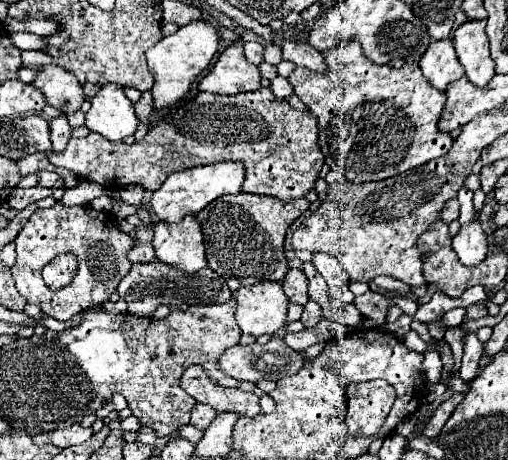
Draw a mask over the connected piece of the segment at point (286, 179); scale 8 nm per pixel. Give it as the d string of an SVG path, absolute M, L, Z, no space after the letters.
M258 89L250 93L236 95L214 95L214 93L198 93L194 99L176 105L168 115L160 117L156 125L148 131L142 141L126 145L124 141L108 141L98 133L90 133L84 139L72 137L62 153L48 153L50 163L60 169L72 171L76 177L100 183L108 189L122 189L126 185L140 185L146 191L156 191L166 181L166 177L174 171L182 171L186 167L208 165L218 161L238 161L246 169L242 191L272 195L282 201L292 201L296 197L304 197L324 165L322 151L318 149L318 123L316 117L308 111L296 111L288 105L288 101L280 101L272 95L270 89Z

